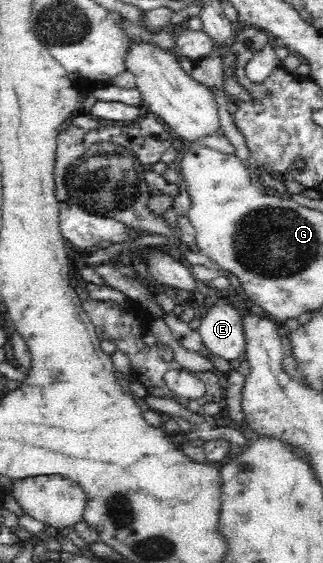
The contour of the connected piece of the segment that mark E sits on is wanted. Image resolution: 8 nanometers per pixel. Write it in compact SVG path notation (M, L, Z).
M225 299L210 307L197 331L207 351L221 359L235 364L245 353L244 319Z

